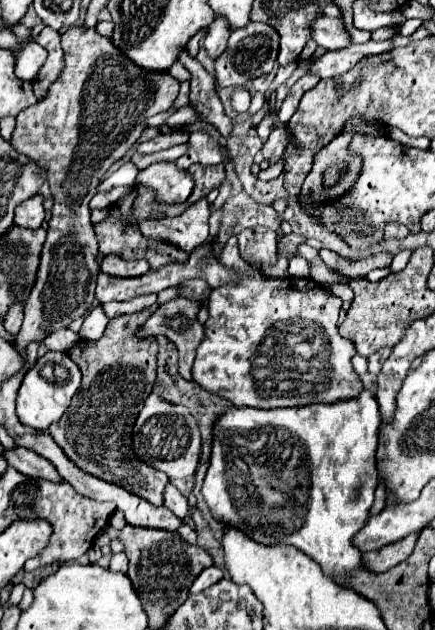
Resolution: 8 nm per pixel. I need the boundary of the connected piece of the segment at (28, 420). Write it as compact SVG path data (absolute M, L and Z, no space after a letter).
M48 352L26 372L22 380L22 386L16 398L18 420L24 426L46 430L50 424L62 418L78 388L80 388L80 368L68 358L66 352Z

